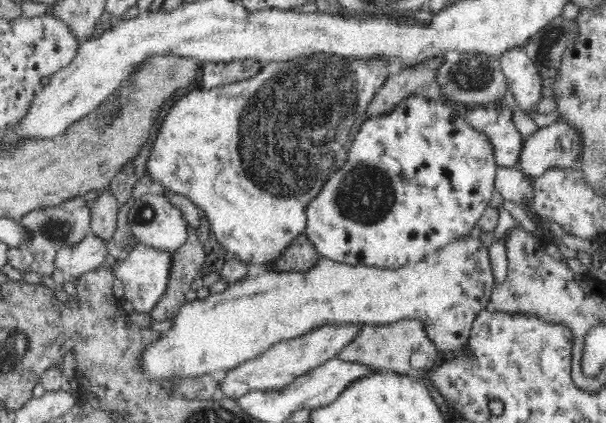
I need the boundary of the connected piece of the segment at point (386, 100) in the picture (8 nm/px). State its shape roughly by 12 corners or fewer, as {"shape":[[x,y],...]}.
{"shape":[[435,54],[391,75],[373,97],[367,117],[385,113],[419,93],[441,98]]}

